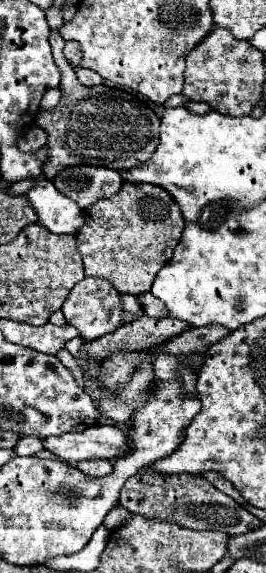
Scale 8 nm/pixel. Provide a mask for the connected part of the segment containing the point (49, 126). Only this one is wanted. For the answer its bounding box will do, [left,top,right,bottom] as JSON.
[36,31,160,181]

